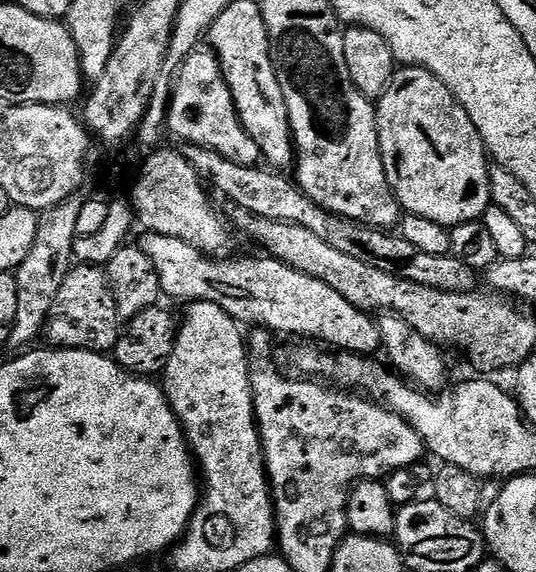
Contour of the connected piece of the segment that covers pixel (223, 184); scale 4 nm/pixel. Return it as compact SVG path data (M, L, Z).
M184 144L182 154L190 166L199 174L205 185L217 188L224 196L229 196L237 205L237 209L249 212L252 216L266 217L268 220L284 221L289 219L288 213L288 180L287 175L264 166L251 164L242 166L238 162L230 162L230 158L222 158L214 150L197 144Z

